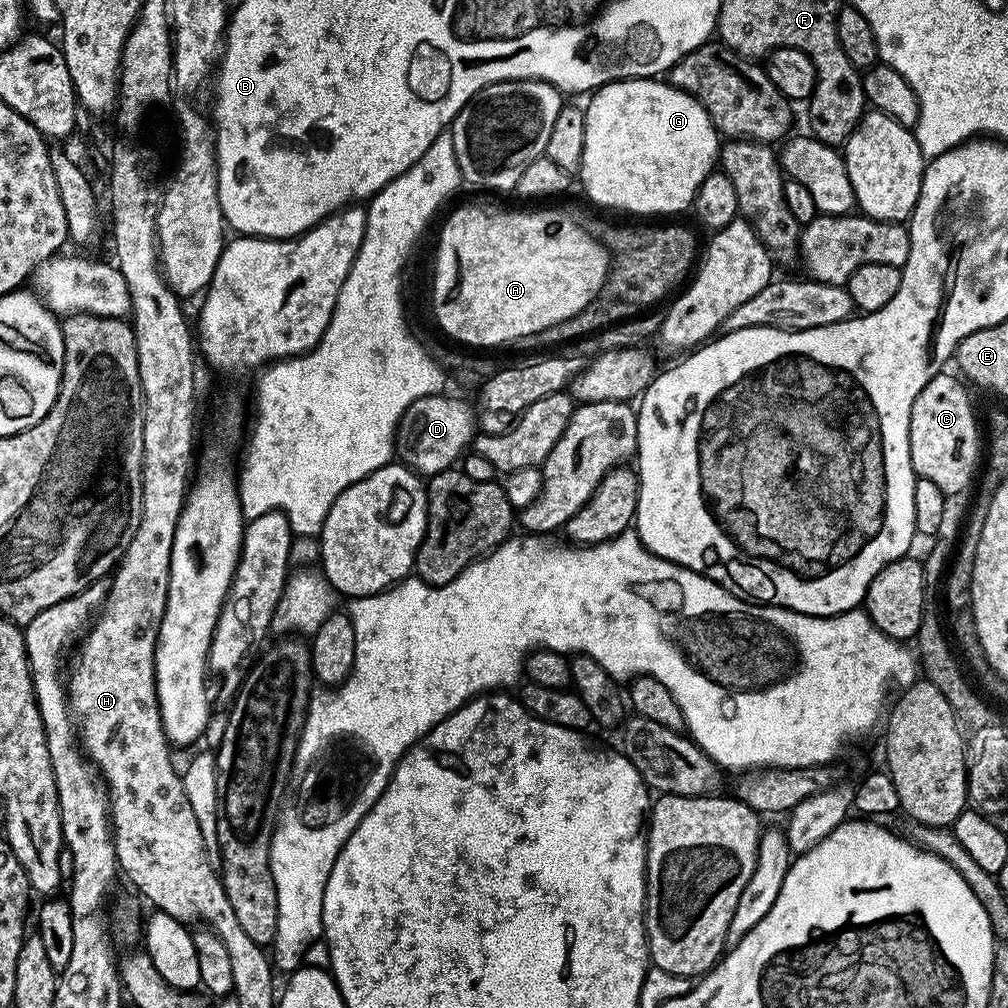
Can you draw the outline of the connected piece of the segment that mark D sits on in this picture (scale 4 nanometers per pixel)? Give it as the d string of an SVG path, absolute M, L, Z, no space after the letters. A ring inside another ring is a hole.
M448 395L418 398L405 410L400 425L396 427L395 455L399 463L424 478L431 478L453 467L465 455L478 432L478 416L473 405L471 408L466 401Z

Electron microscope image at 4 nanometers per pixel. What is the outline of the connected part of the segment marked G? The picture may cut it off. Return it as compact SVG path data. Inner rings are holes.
M660 78L615 80L603 84L587 97L586 146L578 180L584 183L584 192L604 208L617 208L620 212L633 212L636 216L672 216L675 212L688 212L698 186L717 167L721 137L712 119L706 114L695 96Z

